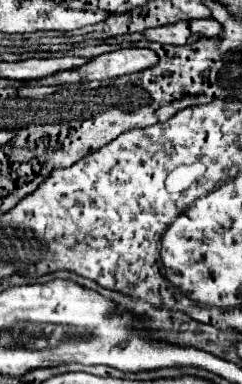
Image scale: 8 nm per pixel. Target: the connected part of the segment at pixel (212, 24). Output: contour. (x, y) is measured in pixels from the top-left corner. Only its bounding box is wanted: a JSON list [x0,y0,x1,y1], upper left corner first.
[190,17,222,37]

